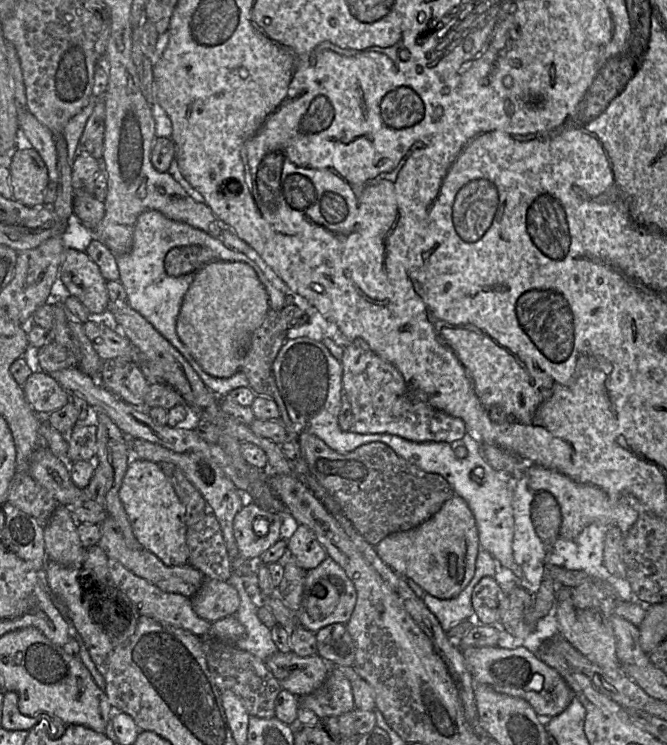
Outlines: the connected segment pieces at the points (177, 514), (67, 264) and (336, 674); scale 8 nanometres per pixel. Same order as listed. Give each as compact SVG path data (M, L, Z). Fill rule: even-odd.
M132 458L119 489L119 498L132 533L144 549L154 554L166 566L188 564L184 507L159 464Z
M65 249L59 275L69 293L83 304L90 317L97 317L107 309L110 301L107 281L85 251Z
M331 668L319 688L298 697L298 705L313 711L319 719L351 712L355 706L350 681L338 669Z

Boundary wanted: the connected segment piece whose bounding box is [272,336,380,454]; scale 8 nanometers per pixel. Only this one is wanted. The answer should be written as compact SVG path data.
M305 336L287 339L273 362L272 372L288 417L300 431L319 437L340 454L349 453L369 442L380 442L380 436L376 434L358 434L340 428L338 415L343 389L341 362L322 342Z

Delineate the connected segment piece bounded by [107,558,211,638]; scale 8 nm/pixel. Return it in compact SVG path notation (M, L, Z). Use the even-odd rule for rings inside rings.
M108 558L107 567L112 583L137 608L140 615L147 616L161 624L188 630L201 638L208 636L211 623L200 618L194 612L190 598L178 593L160 590L146 580L132 574L114 559Z

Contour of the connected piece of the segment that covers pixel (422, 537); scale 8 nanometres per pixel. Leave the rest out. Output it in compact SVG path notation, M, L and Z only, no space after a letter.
M454 494L431 518L408 531L395 532L383 538L375 550L381 560L394 572L417 583L429 595L441 599L458 596L475 573L475 563L480 550L475 518L465 500Z

